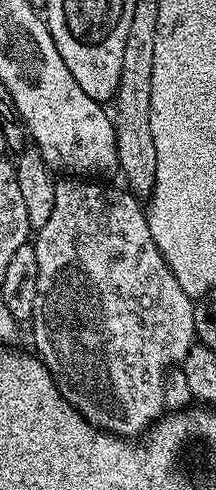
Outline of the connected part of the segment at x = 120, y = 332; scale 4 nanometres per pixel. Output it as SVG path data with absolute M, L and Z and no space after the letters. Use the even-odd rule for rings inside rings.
M66 176L55 181L56 200L52 204L52 216L48 216L48 224L44 224L44 228L37 230L32 238L32 245L36 252L36 268L38 269L36 308L32 319L35 346L33 349L36 351L37 357L41 358L42 363L48 368L48 372L54 377L54 383L60 388L63 396L93 426L116 434L120 438L134 440L163 413L166 405L166 397L164 396L166 371L181 364L188 348L195 345L194 302L184 292L184 288L180 288L176 276L170 271L160 252L160 248L156 248L156 240L152 240L152 232L148 228L143 203L138 203L141 201L129 189L117 190L116 187L110 185L114 184L103 184L98 180L79 180L74 176Z

